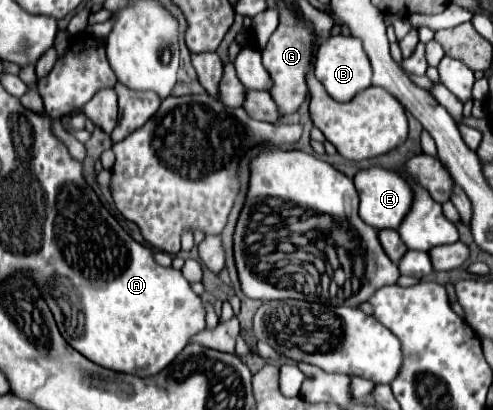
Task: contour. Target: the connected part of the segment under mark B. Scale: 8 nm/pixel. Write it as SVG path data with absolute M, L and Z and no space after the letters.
M338 35L338 37L330 37L328 41L324 41L316 53L314 75L326 87L328 95L334 97L336 101L348 101L358 91L372 85L372 67L370 67L366 51L362 49L362 41L356 37Z

